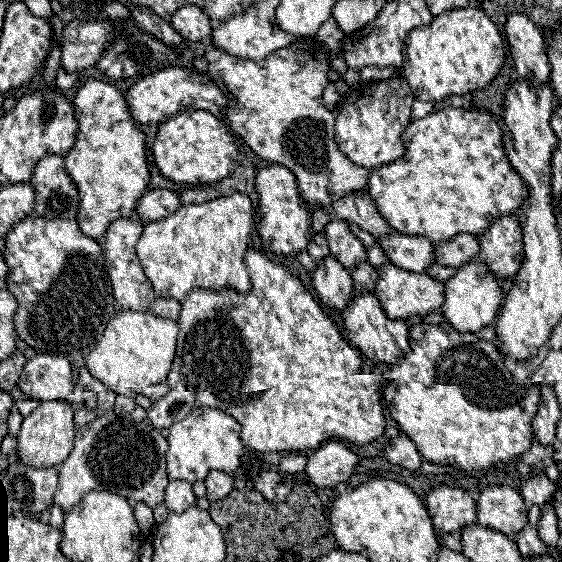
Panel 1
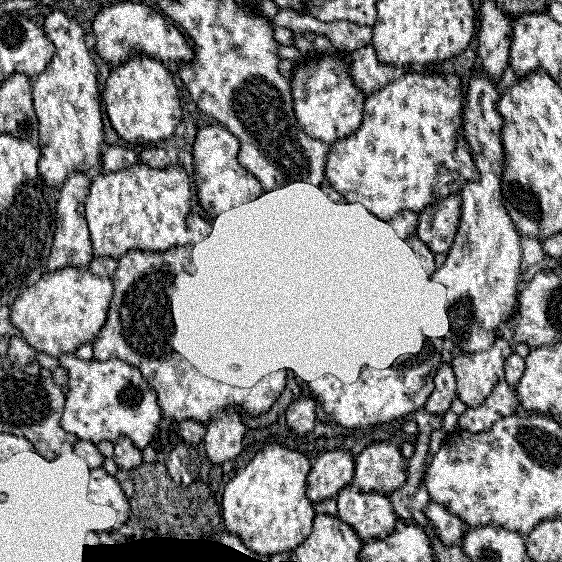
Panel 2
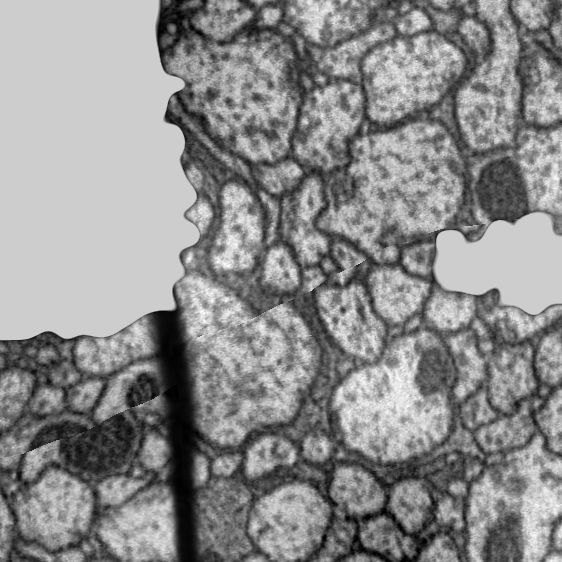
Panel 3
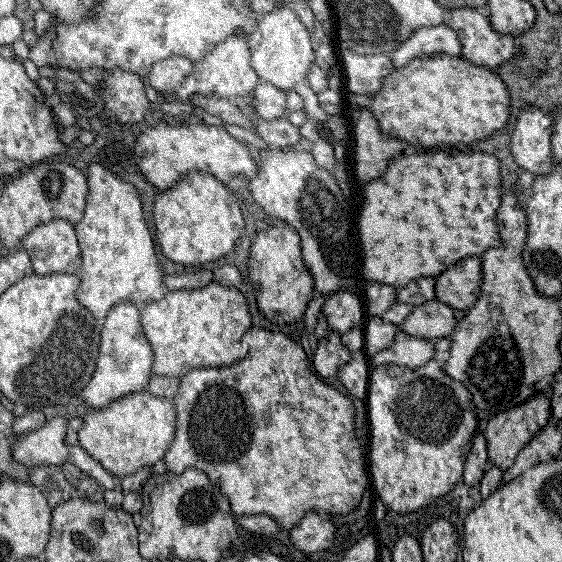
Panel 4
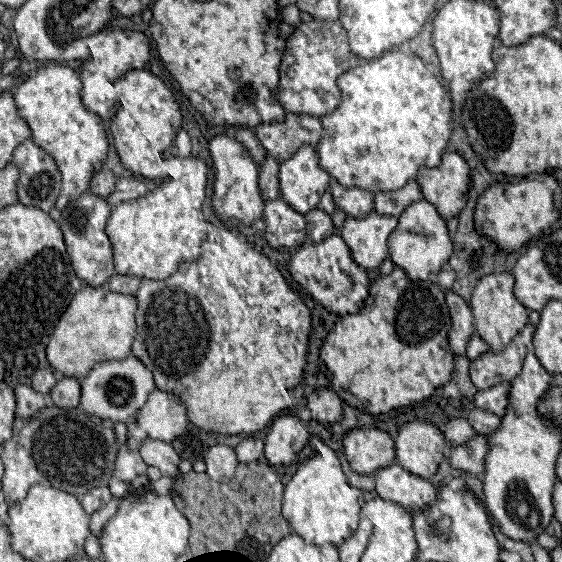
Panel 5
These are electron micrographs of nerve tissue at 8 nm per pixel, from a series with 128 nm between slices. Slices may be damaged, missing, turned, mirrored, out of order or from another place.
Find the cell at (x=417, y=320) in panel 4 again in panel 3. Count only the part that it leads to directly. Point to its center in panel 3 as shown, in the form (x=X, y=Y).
(x=453, y=305)

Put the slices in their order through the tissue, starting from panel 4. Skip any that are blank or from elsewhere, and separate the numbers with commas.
4, 2, 1, 5, 3

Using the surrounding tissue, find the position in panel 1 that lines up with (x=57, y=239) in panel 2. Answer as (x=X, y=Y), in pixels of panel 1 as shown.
(x=114, y=295)

